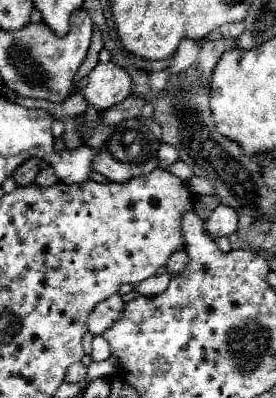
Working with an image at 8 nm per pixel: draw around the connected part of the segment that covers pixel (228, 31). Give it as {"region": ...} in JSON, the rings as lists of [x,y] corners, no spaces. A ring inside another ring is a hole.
{"region":[[[243,22],[231,24],[231,26],[221,26],[219,30],[215,30],[215,34],[211,34],[211,38],[237,38],[239,34],[243,34],[243,30],[245,30]]]}

